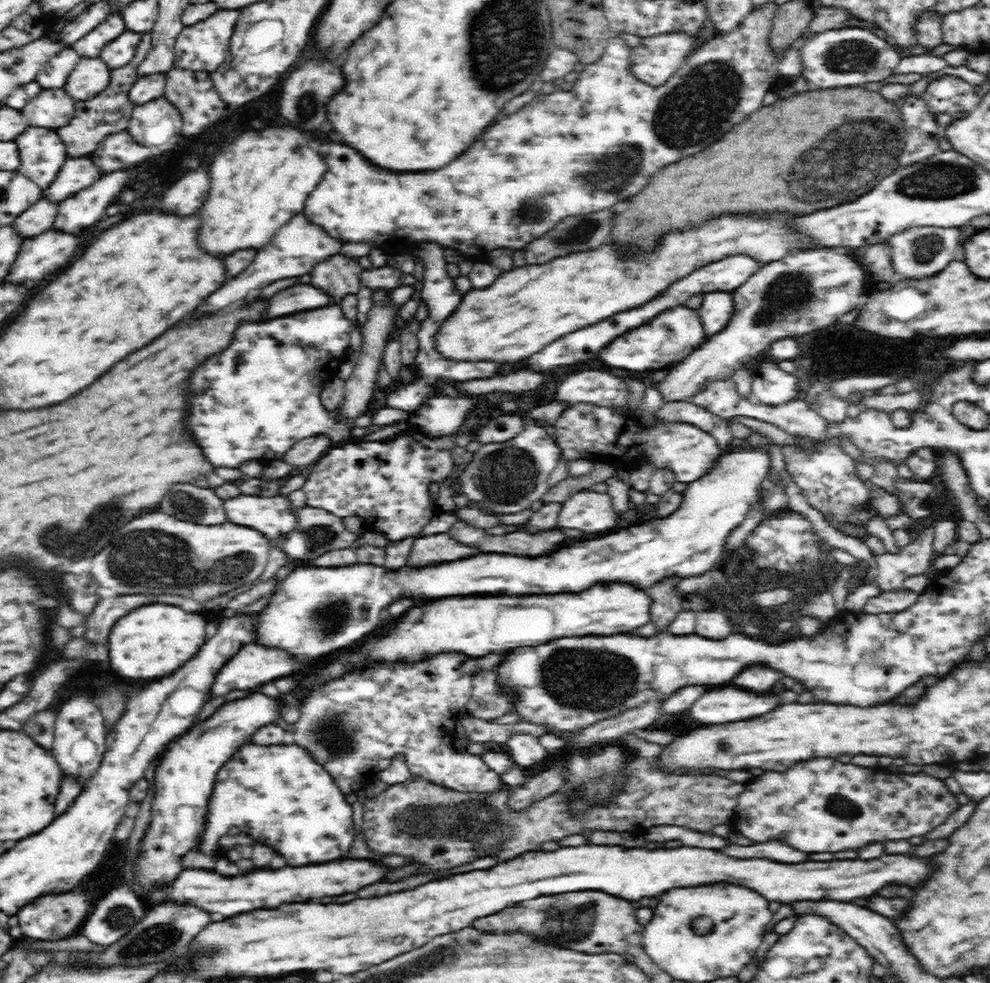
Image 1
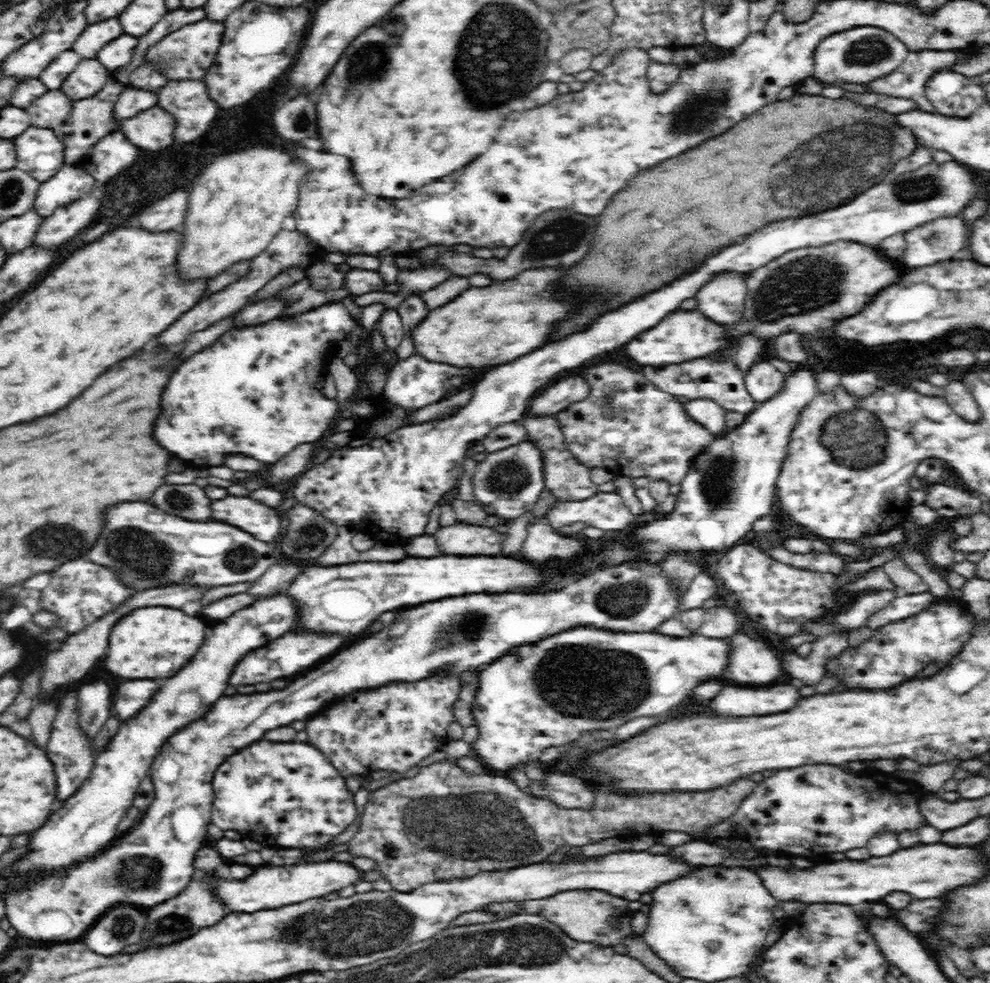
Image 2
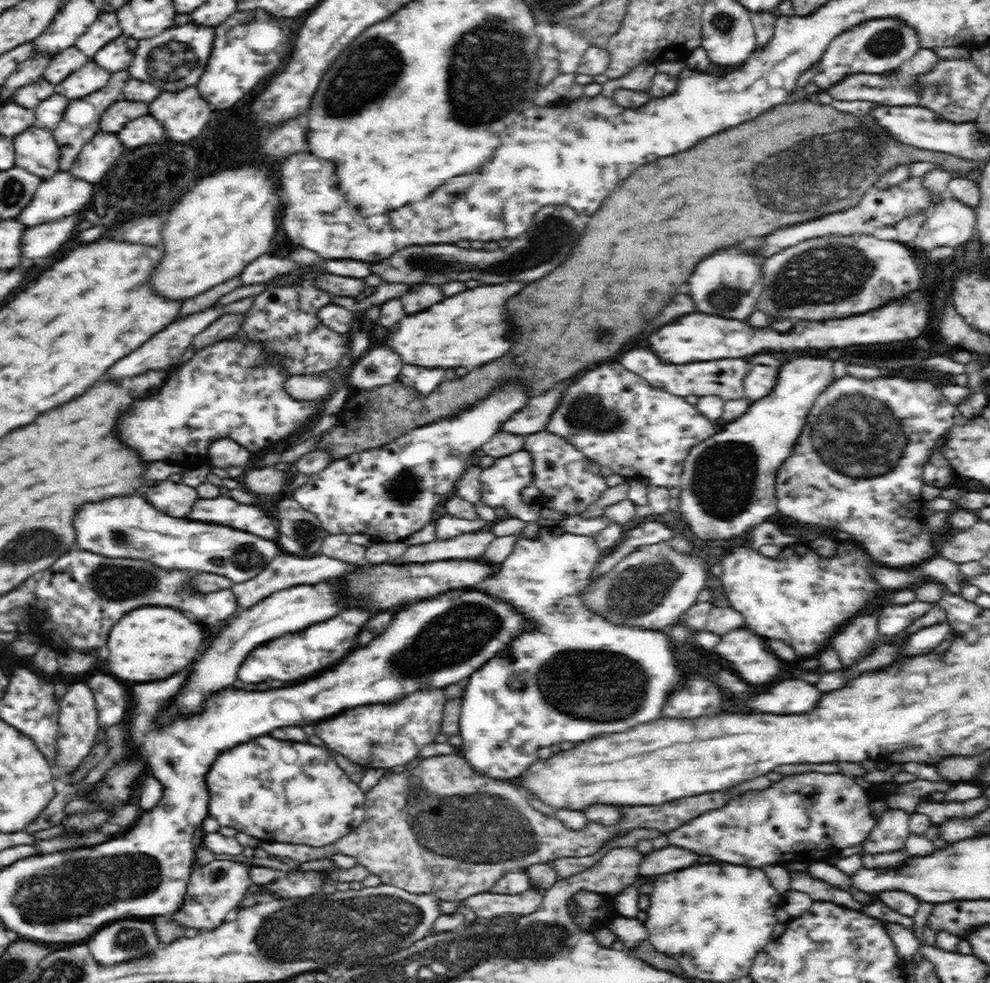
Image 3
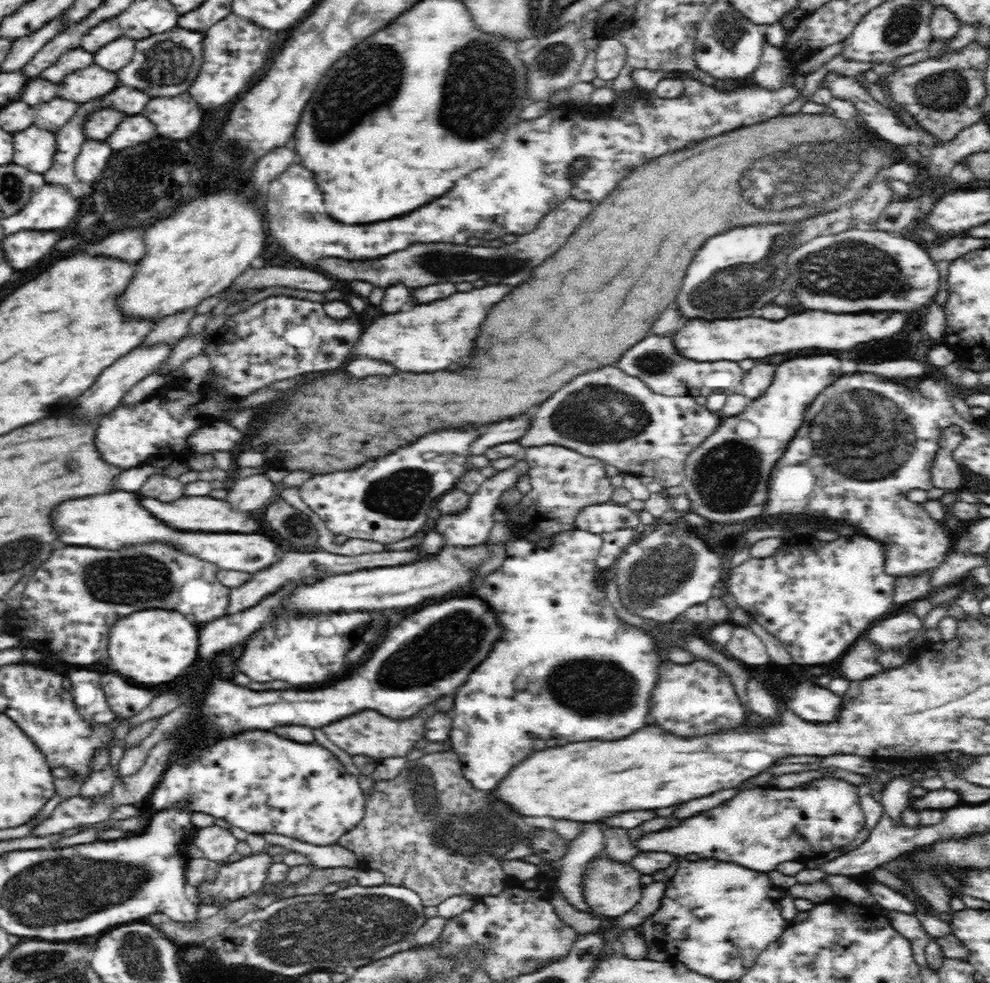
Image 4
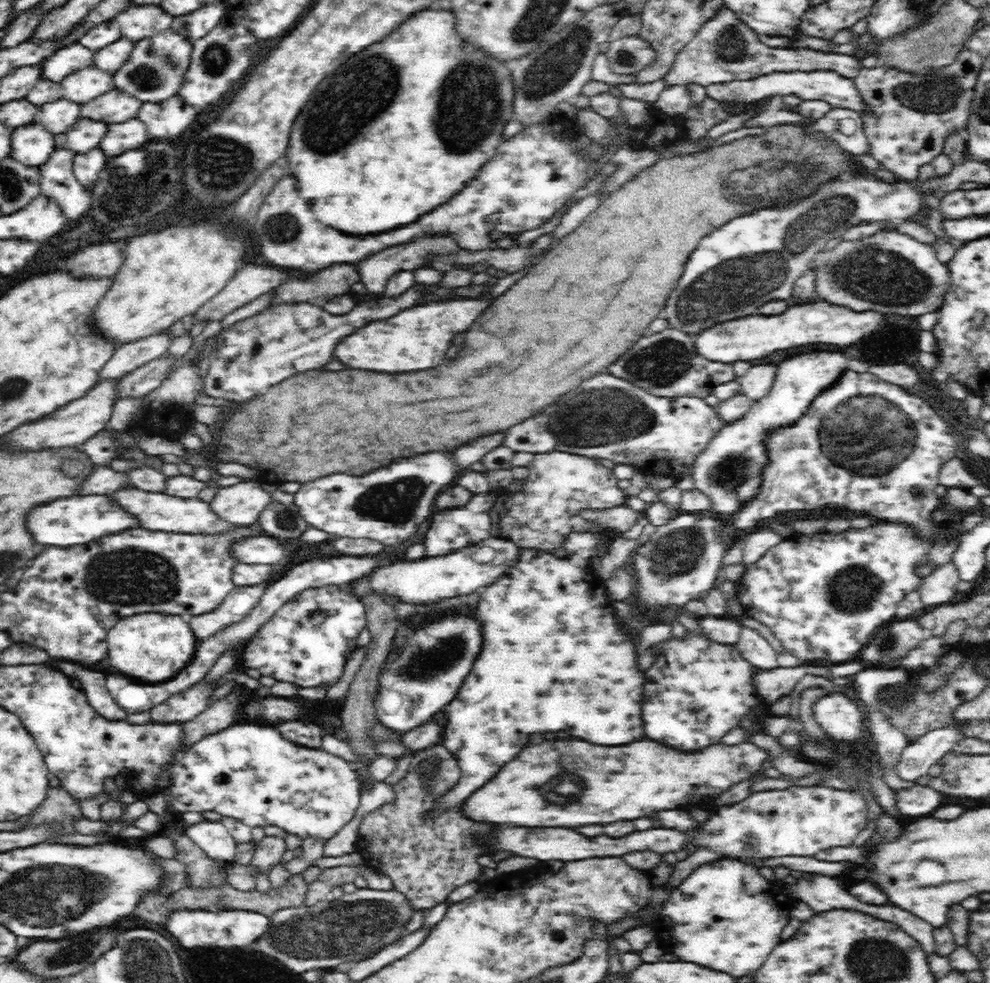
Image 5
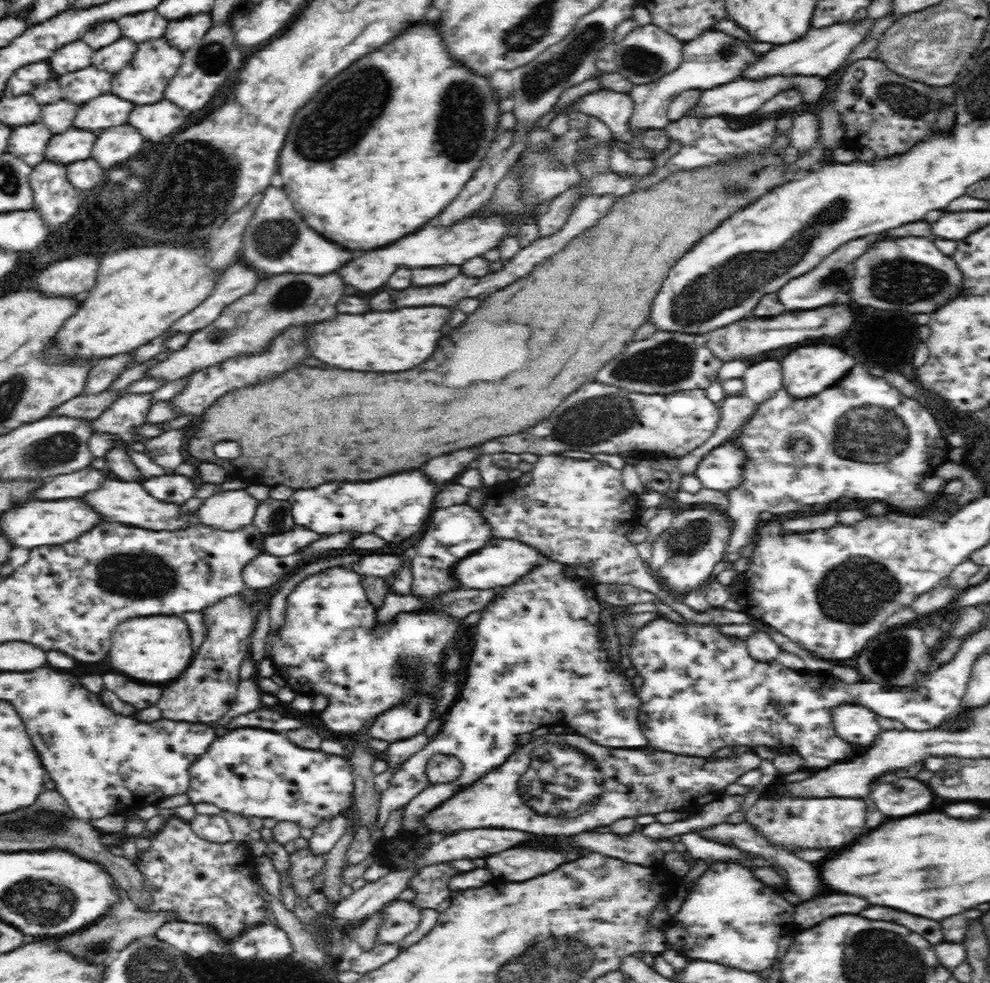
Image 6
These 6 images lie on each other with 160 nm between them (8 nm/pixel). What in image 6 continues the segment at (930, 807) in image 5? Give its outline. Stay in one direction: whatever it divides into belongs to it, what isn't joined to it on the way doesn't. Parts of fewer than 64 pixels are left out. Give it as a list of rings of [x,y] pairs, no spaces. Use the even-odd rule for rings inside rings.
[[[900,778],[894,784],[876,784],[869,796],[872,796],[876,808],[886,816],[910,816],[924,812],[934,800],[928,786],[914,778]]]

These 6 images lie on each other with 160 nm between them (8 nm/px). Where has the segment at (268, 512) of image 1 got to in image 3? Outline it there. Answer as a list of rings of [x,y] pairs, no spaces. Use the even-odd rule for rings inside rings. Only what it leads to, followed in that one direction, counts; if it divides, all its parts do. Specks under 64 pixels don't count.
[[[200,498],[192,504],[192,510],[184,516],[186,520],[230,526],[236,530],[244,530],[265,539],[276,536],[276,528],[272,520],[258,508],[238,504],[230,498]]]

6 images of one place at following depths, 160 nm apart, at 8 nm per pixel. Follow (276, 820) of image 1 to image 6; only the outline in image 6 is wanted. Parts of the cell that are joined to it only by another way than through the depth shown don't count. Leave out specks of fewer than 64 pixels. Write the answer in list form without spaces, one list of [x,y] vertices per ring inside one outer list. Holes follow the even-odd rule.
[[[236,728],[232,732],[220,732],[217,742],[206,755],[192,765],[190,802],[212,803],[221,810],[245,817],[274,818],[277,821],[296,821],[302,827],[313,829],[320,821],[342,813],[353,802],[353,774],[349,760],[326,754],[320,749],[304,750],[292,744],[284,734],[260,730],[260,728]]]

